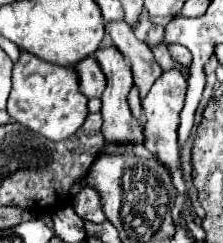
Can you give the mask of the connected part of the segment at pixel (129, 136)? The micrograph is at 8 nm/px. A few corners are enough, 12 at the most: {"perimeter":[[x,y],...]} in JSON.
{"perimeter":[[117,47],[93,55],[107,77],[103,137],[143,143],[127,95],[133,75]]}

